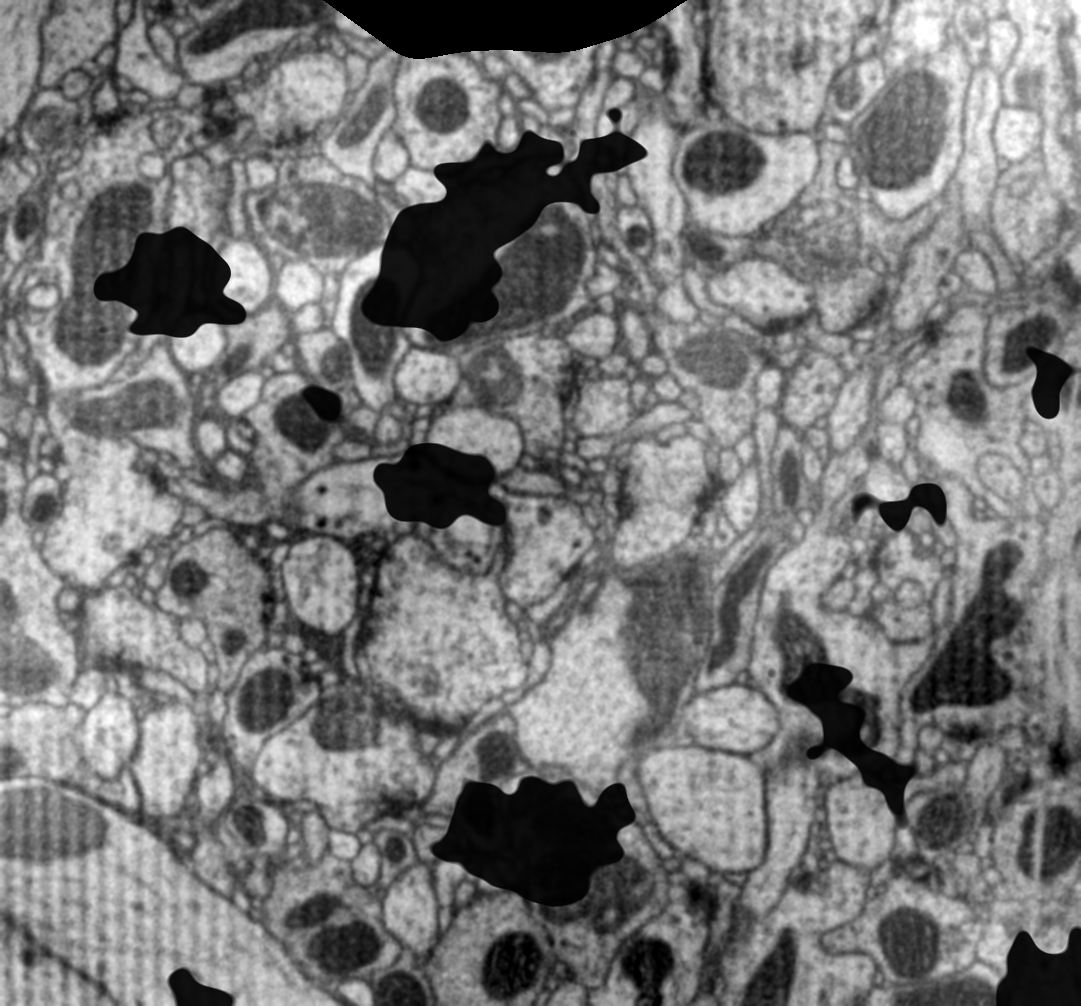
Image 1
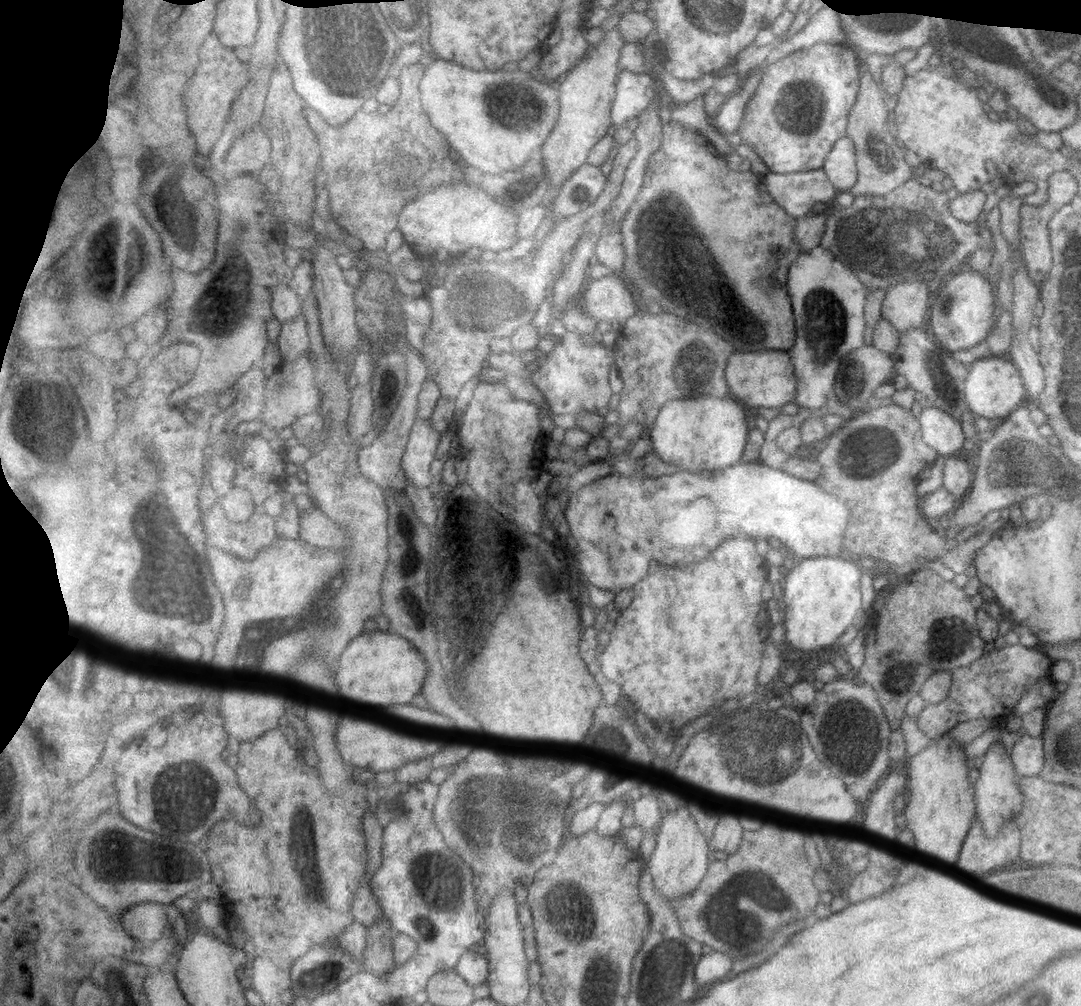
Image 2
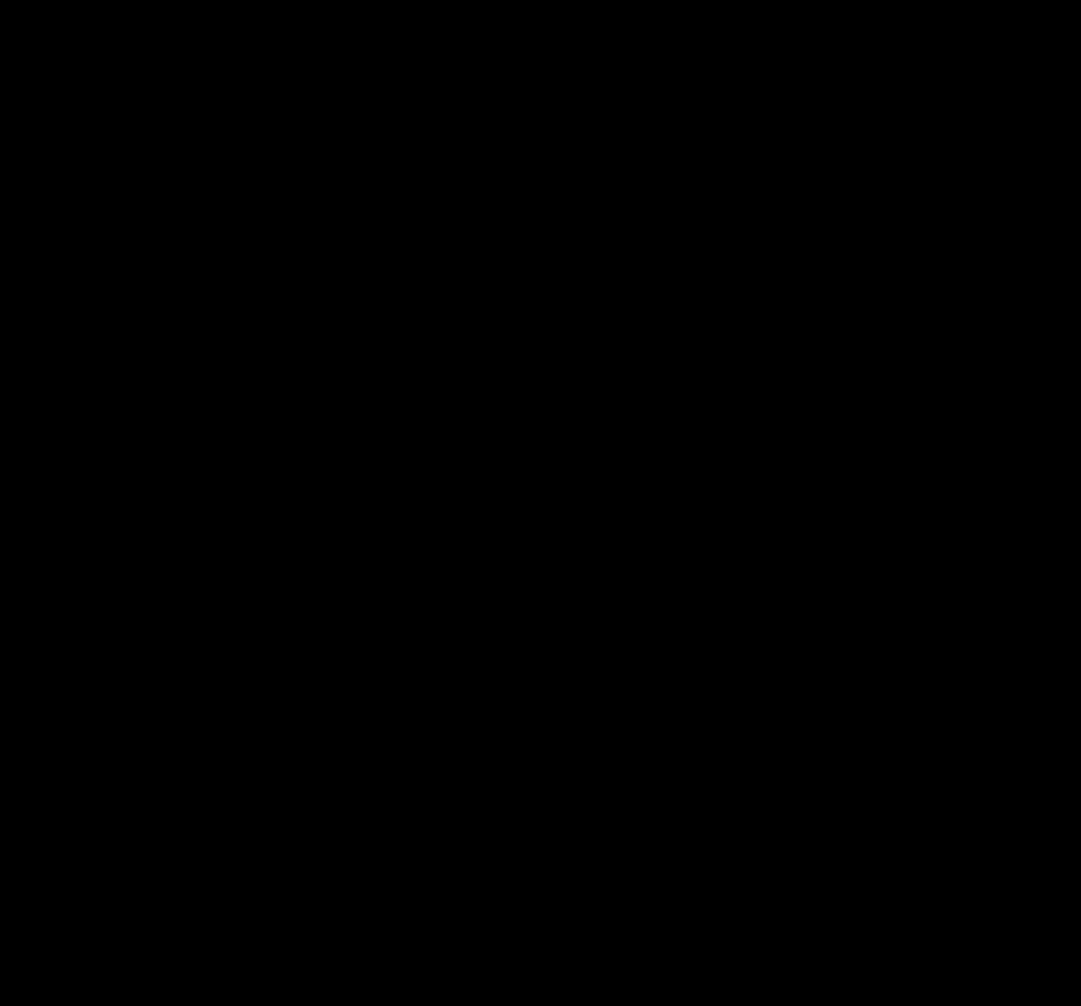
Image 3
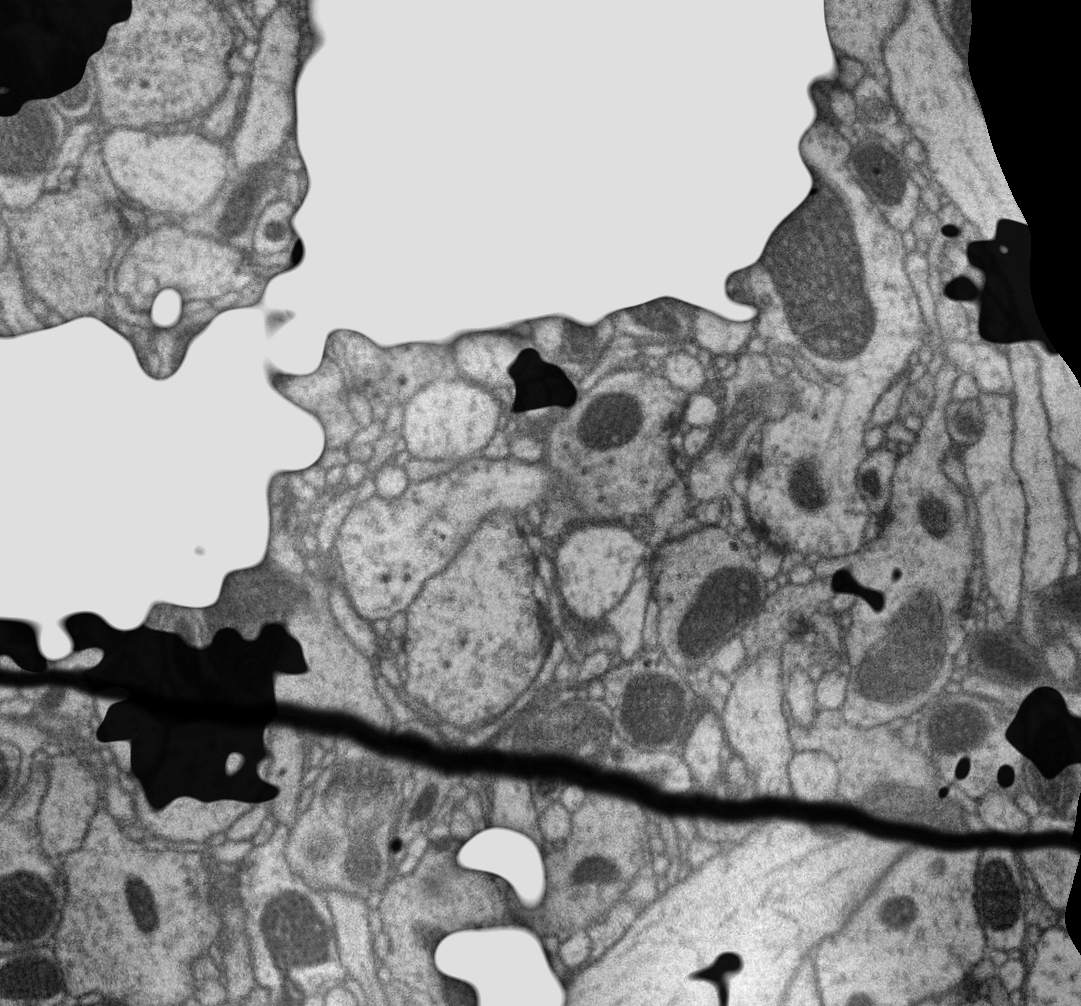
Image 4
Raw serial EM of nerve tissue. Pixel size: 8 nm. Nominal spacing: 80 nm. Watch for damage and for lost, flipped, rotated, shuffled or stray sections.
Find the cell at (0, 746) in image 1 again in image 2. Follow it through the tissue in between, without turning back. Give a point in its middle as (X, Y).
(1058, 823)

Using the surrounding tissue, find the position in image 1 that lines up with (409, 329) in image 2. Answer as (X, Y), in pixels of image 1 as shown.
(779, 399)

